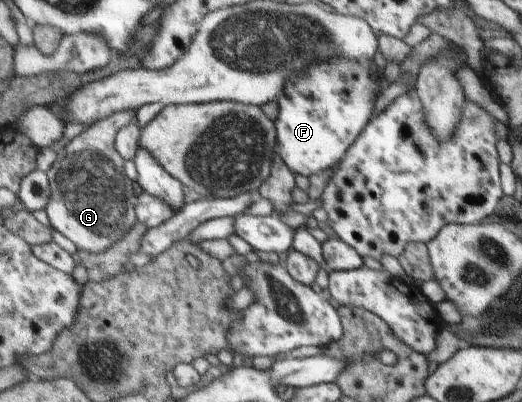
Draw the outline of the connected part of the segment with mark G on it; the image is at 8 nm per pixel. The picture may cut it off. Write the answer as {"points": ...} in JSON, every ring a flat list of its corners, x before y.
{"points":[[123,111,96,122,74,139,69,140,57,153,57,159,47,171,51,194,45,211,51,226,68,237,78,250,100,253,110,251,110,247,123,239,130,228,139,224,137,216,138,198,132,195,131,180,126,176,126,160,117,150,117,137,122,128,136,117,136,111]]}

